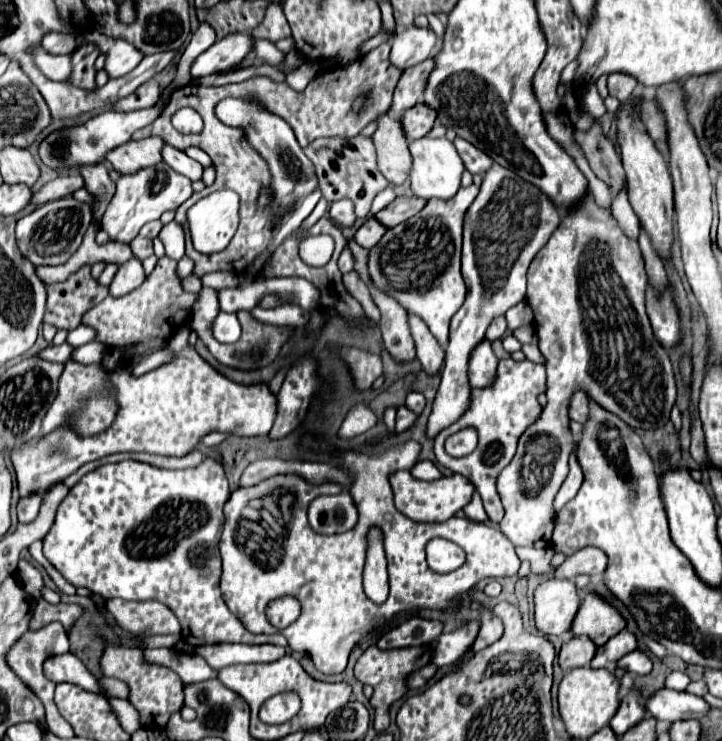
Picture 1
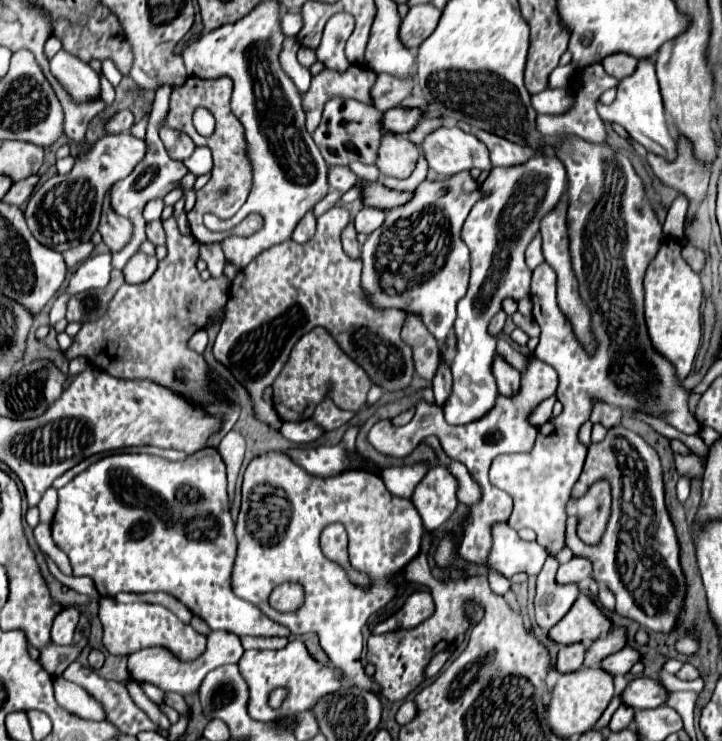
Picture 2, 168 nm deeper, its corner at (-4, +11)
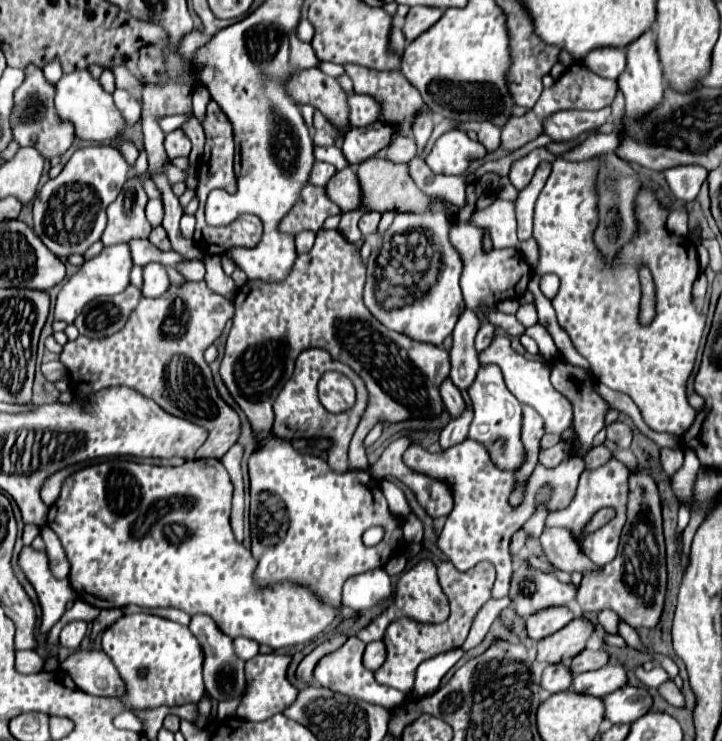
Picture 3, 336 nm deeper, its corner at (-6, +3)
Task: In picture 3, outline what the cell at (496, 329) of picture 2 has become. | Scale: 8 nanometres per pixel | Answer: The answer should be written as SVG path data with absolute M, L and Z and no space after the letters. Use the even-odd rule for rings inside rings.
M484 322L484 324L482 324L482 328L480 328L480 330L478 330L478 334L476 334L476 340L474 340L476 350L478 350L478 352L482 352L484 348L488 348L488 346L490 346L490 342L492 342L492 338L494 338L494 326L492 326L490 322Z

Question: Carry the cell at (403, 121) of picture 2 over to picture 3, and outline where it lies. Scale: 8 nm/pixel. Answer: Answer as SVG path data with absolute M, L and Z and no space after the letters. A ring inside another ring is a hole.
M374 122L366 128L352 128L344 136L342 154L348 160L348 164L360 164L372 156L376 156L380 150L384 150L394 136L394 128Z

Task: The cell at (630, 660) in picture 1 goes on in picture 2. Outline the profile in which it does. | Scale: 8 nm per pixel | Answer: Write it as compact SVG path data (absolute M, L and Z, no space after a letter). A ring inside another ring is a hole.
M624 646L624 648L622 648L620 652L616 652L614 656L604 658L604 660L602 660L602 668L604 668L608 674L612 674L612 676L616 676L616 674L626 674L640 658L642 658L642 654L640 654L636 648Z

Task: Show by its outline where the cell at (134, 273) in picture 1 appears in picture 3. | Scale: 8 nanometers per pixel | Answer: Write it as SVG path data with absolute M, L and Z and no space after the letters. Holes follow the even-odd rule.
M152 262L144 268L144 288L142 288L142 296L148 298L158 298L164 292L168 292L170 288L170 278L168 272L162 264Z

